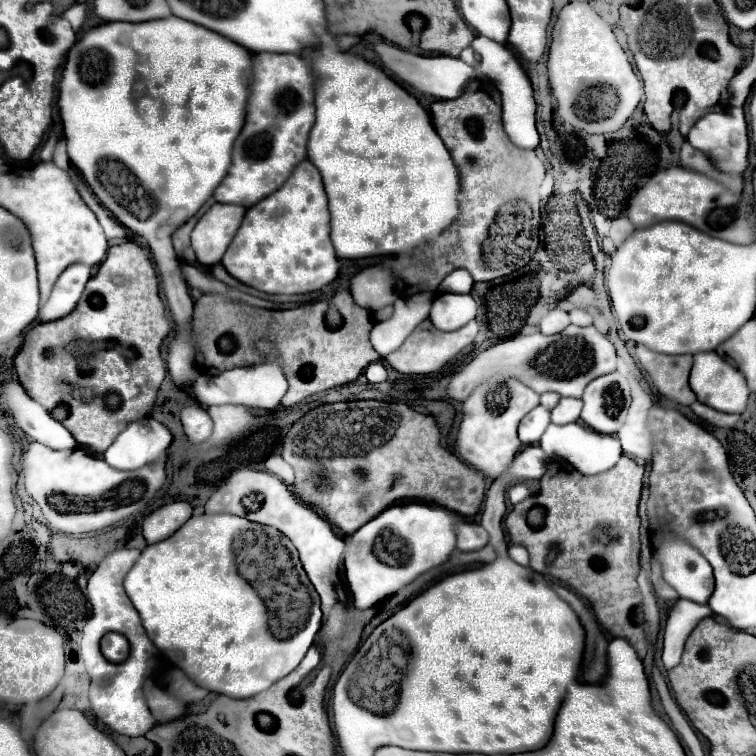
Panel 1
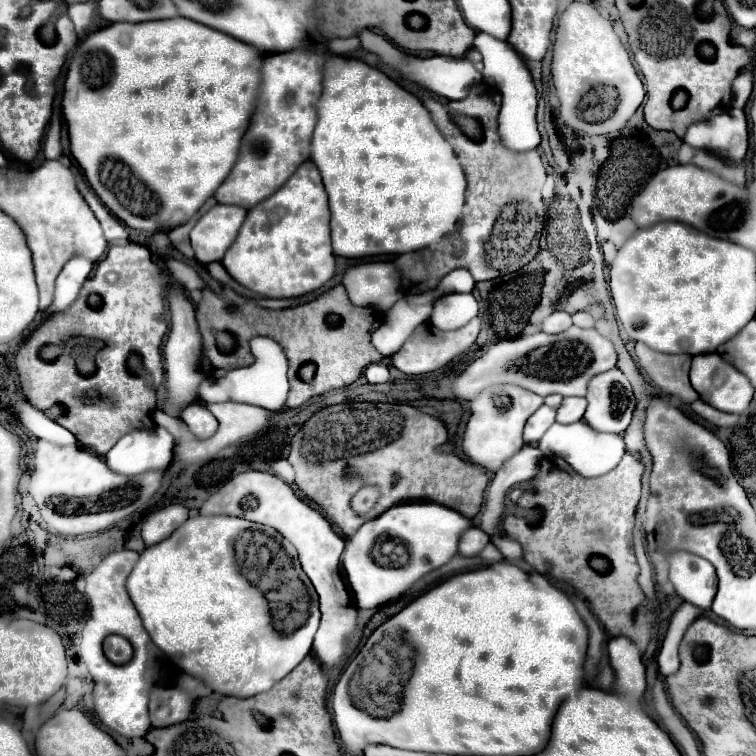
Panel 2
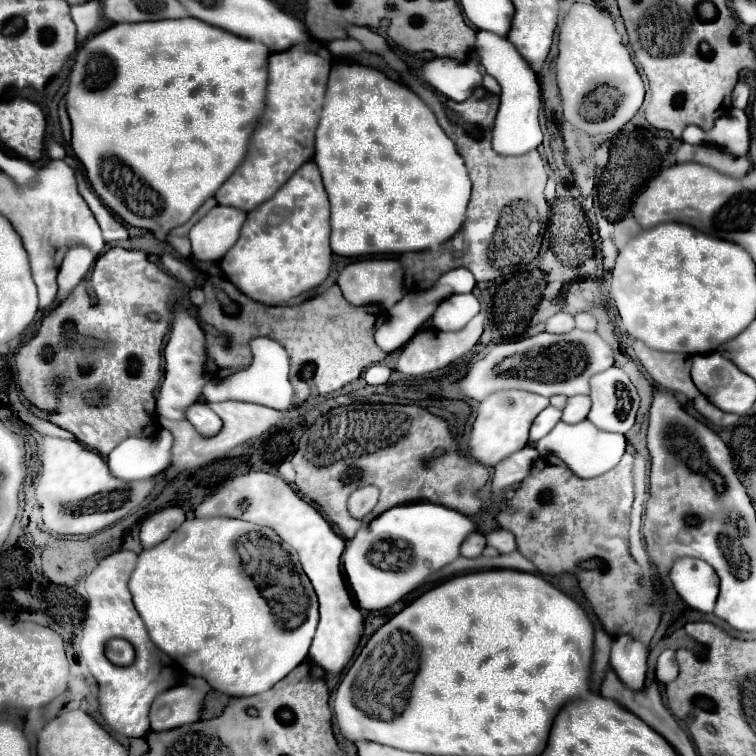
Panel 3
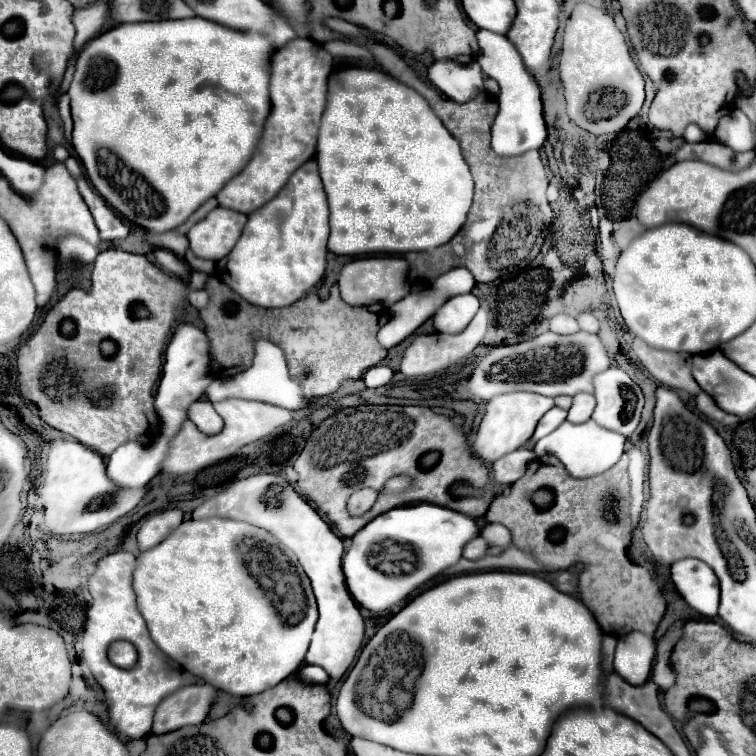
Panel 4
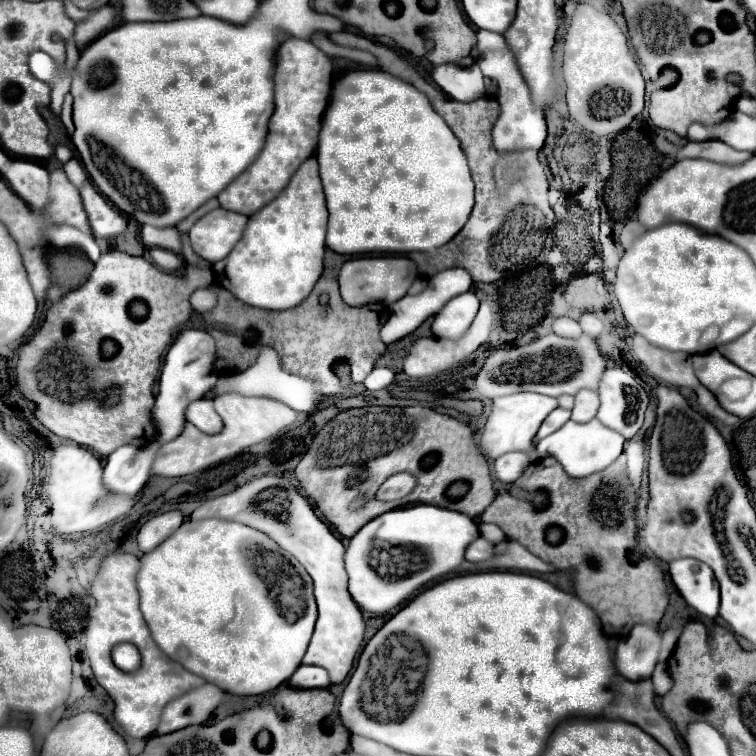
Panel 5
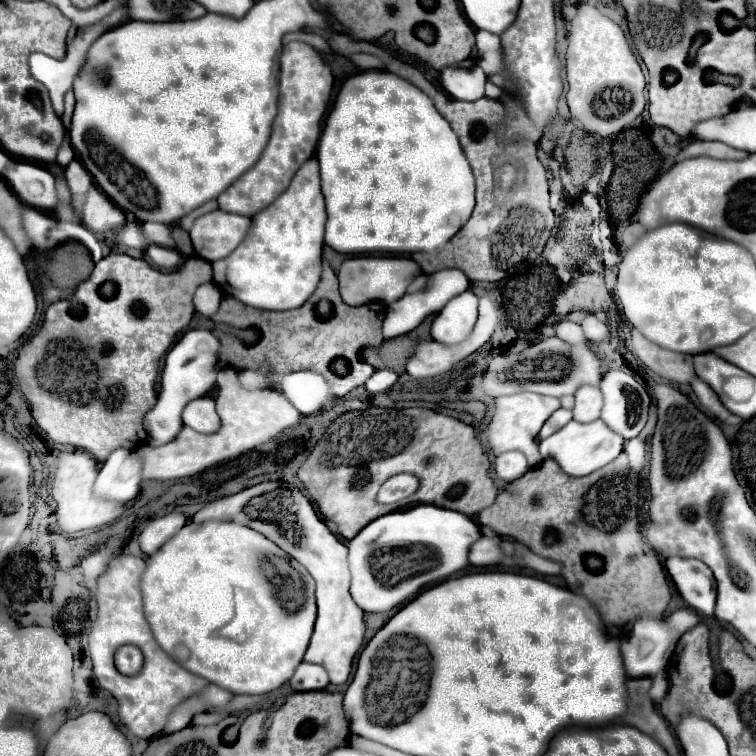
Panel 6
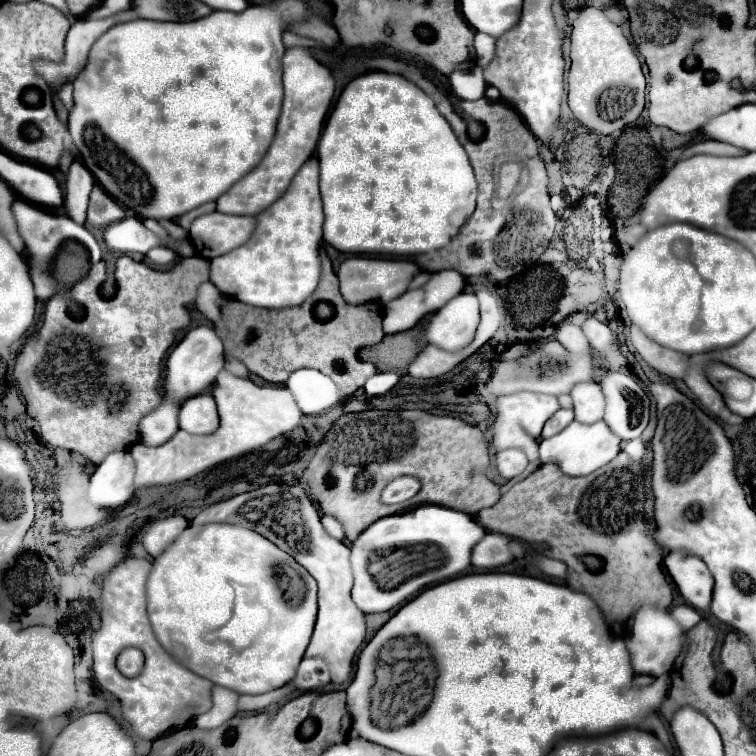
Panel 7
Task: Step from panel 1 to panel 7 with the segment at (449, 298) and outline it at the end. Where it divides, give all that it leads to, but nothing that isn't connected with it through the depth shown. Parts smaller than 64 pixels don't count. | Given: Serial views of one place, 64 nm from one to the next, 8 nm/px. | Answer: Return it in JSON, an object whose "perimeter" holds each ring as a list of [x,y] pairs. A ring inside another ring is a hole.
{"perimeter":[[[462,292],[452,298],[444,308],[432,314],[424,336],[426,342],[436,344],[436,348],[444,348],[446,352],[458,352],[474,340],[478,324],[478,298],[474,294]]]}

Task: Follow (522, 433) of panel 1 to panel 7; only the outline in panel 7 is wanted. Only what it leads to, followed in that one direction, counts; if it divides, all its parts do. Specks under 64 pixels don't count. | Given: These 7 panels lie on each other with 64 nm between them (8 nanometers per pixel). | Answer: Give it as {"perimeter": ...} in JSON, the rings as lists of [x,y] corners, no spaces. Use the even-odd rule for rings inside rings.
{"perimeter":[[[558,410],[558,412],[552,414],[552,418],[544,424],[542,438],[550,438],[550,436],[554,436],[556,432],[562,432],[572,420],[574,420],[574,412],[572,412],[572,410]]]}

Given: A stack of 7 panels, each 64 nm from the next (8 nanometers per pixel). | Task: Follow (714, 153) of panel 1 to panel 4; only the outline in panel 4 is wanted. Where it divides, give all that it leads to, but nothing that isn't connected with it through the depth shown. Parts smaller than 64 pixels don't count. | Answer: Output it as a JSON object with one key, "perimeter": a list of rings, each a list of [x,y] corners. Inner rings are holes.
{"perimeter":[[[738,110],[724,116],[712,134],[718,142],[730,146],[736,152],[748,150],[748,118],[744,118],[744,114]],[[690,124],[690,126],[686,128],[686,132],[684,132],[684,140],[686,140],[686,142],[704,142],[706,138],[710,138],[710,134],[704,134],[702,128],[696,126],[696,124]]]}

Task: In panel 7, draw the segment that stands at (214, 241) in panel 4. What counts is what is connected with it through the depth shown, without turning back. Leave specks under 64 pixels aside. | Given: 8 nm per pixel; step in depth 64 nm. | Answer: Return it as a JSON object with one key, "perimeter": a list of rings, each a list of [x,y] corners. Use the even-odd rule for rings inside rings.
{"perimeter":[[[204,214],[190,226],[190,240],[202,258],[216,258],[232,248],[246,244],[256,228],[254,216],[230,216],[230,214]]]}

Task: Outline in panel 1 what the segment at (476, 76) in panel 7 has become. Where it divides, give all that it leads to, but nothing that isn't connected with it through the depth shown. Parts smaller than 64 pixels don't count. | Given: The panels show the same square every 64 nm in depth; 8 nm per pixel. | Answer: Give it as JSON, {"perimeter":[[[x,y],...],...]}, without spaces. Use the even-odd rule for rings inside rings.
{"perimeter":[[[376,40],[374,42],[374,52],[380,56],[382,64],[394,72],[394,76],[404,82],[404,84],[410,84],[412,88],[416,88],[418,92],[422,94],[430,94],[430,96],[438,96],[438,98],[444,98],[444,100],[450,100],[450,98],[458,98],[464,94],[466,90],[466,84],[476,78],[476,72],[470,64],[466,64],[464,60],[460,58],[452,58],[452,56],[418,56],[418,54],[412,54],[408,50],[402,50],[394,44],[388,44],[384,40]]]}

